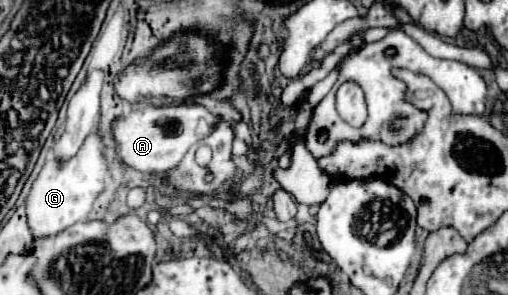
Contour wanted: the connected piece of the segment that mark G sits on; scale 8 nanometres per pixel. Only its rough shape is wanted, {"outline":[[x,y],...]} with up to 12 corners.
{"outline":[[99,130],[49,160],[25,200],[33,240],[87,218],[105,186]]}

